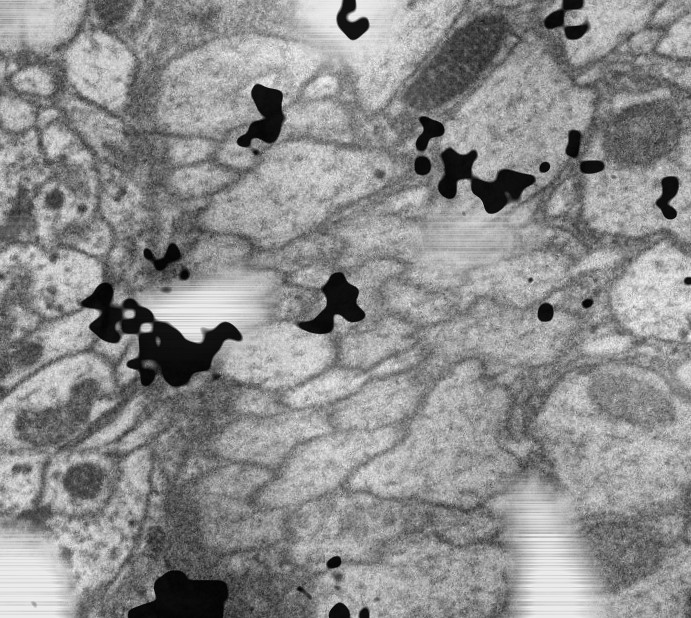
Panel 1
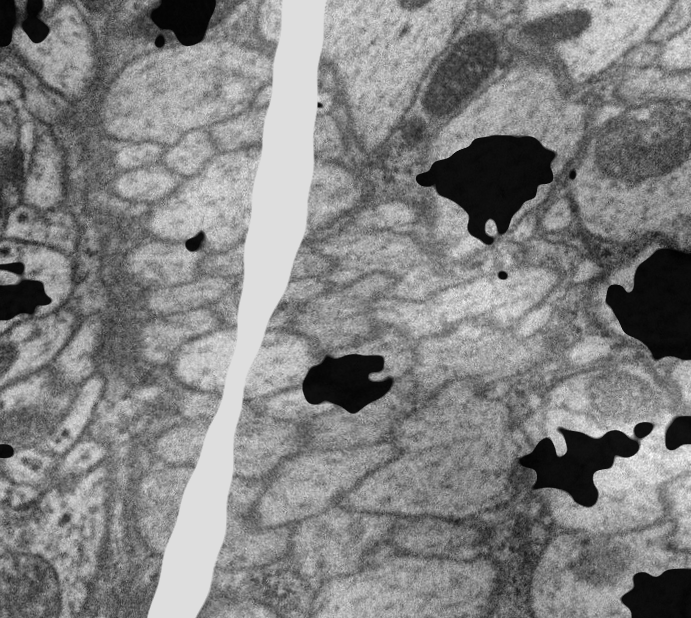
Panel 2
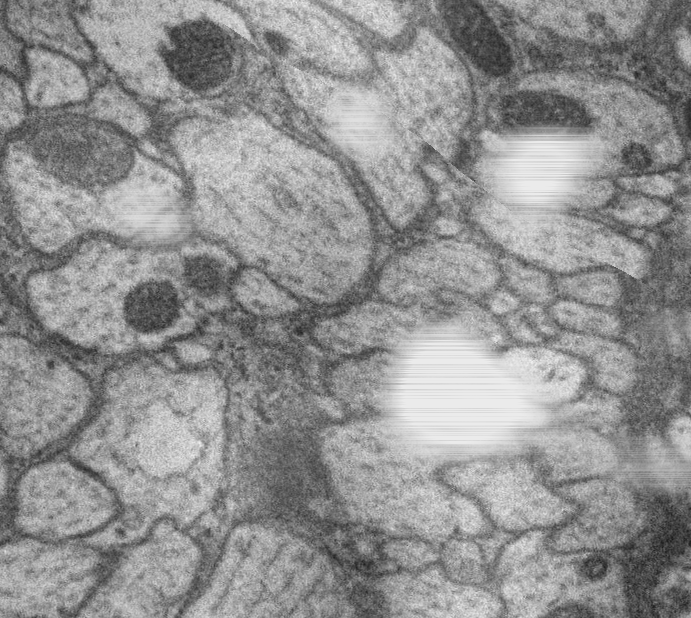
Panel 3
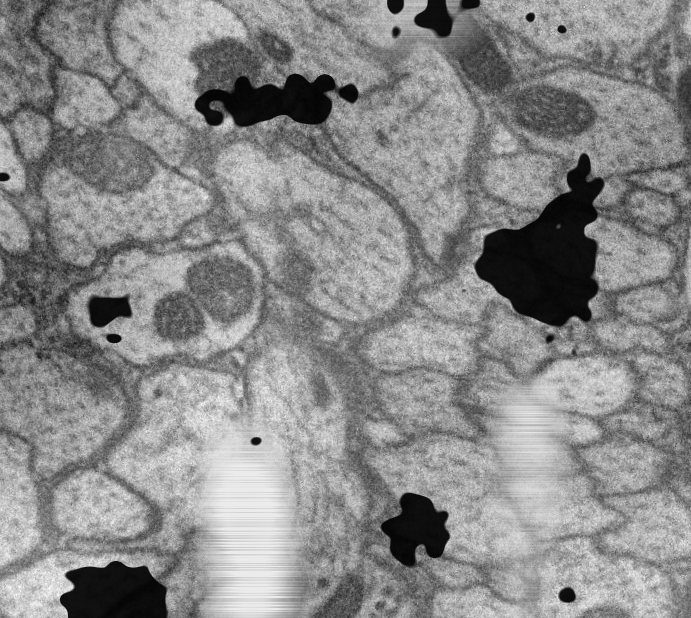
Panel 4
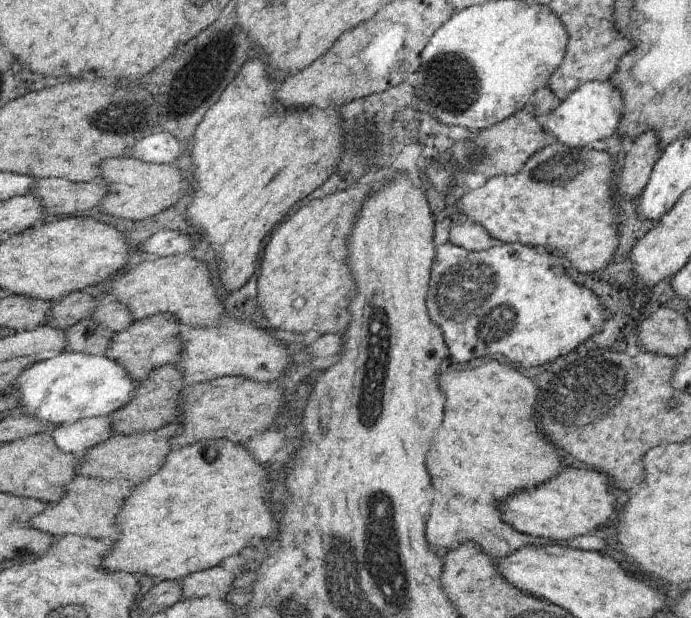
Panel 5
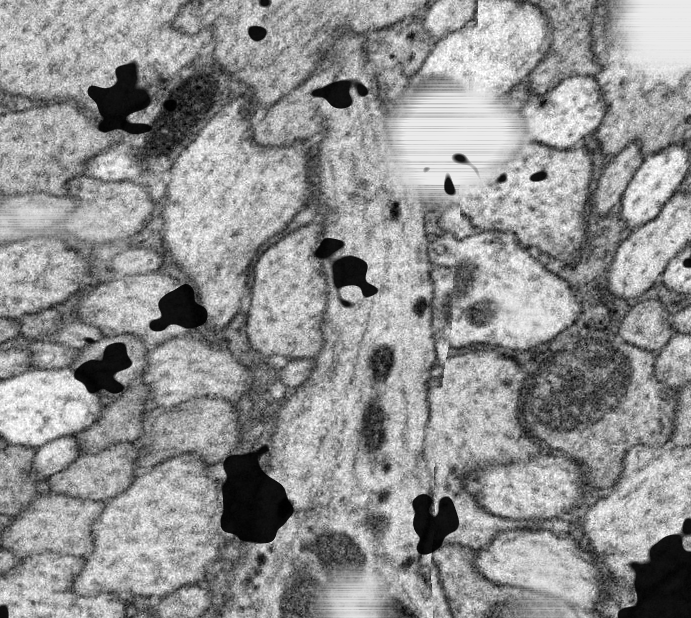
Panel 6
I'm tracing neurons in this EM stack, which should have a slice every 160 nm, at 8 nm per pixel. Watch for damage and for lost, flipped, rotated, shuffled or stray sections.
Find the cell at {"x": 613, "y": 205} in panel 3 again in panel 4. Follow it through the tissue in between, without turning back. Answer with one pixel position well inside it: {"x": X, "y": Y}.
{"x": 660, "y": 210}

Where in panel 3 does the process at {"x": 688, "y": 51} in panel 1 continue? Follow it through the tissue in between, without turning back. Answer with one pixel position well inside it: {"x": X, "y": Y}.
{"x": 50, "y": 80}

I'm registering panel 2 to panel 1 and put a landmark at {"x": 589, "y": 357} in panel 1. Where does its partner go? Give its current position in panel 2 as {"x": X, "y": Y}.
{"x": 607, "y": 361}

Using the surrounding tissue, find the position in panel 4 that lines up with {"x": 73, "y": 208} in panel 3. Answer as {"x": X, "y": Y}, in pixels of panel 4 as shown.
{"x": 87, "y": 216}

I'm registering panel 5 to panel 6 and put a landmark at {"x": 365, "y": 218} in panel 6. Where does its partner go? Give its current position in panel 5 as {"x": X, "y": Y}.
{"x": 366, "y": 205}

